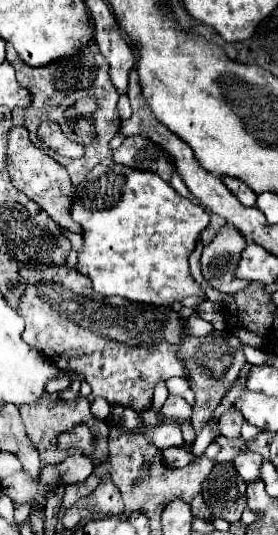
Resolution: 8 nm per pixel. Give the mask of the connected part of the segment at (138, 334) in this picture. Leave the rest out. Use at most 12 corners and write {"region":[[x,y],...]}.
{"region":[[25,264],[23,340],[145,412],[191,380],[173,308]]}

